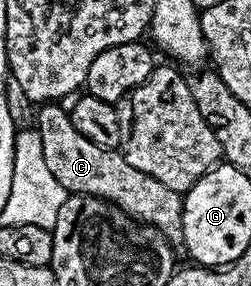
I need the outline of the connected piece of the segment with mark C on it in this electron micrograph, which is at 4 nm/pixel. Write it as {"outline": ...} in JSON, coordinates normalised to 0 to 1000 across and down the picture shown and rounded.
{"outline":[[[191,357],[143,395],[139,458],[167,483],[167,538],[183,538],[183,580],[231,636],[275,678],[307,685],[386,685],[470,717],[498,748],[566,783],[598,783],[625,797],[673,843],[721,836],[725,734],[733,706],[721,675],[677,664],[677,650],[645,650],[629,622],[598,622],[598,608],[566,608],[502,566],[490,528],[454,517],[375,510],[359,483],[327,483],[311,455],[295,455],[295,427],[267,388],[239,381],[223,357]]]}

